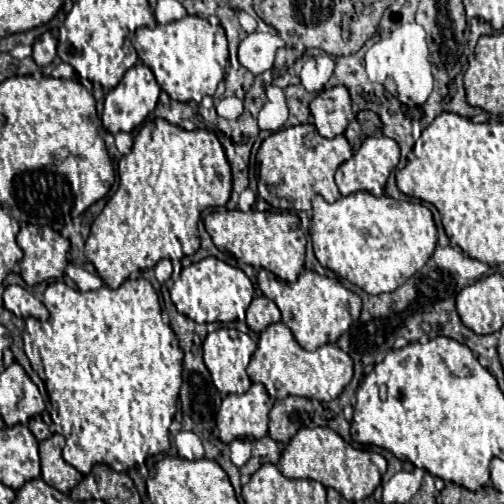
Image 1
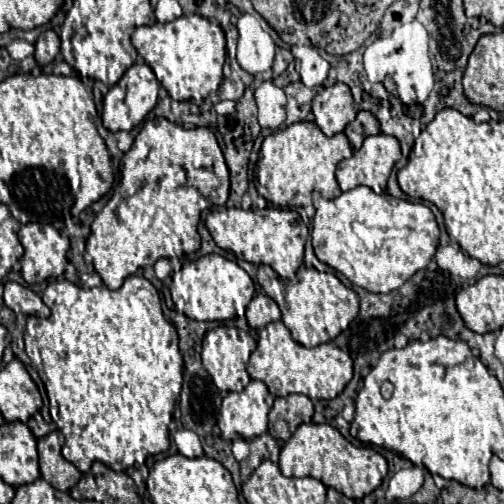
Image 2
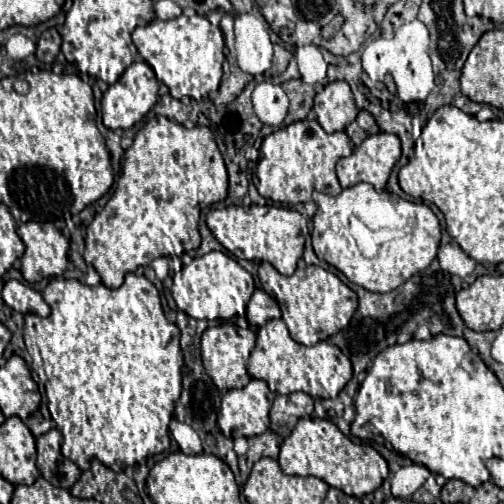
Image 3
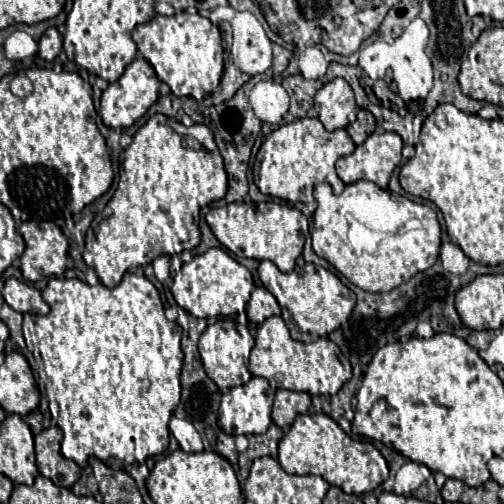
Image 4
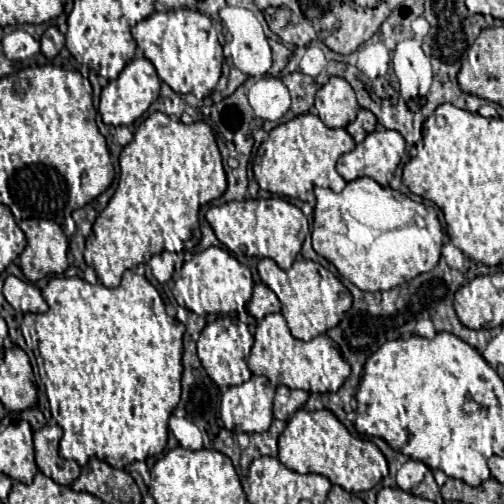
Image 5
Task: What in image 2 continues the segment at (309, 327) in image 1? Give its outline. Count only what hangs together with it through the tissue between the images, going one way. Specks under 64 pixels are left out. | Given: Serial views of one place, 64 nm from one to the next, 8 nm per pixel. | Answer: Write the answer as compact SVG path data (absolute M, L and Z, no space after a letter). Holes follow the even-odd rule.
M262 264L258 268L256 278L264 294L268 294L280 306L282 322L292 332L292 338L306 348L314 348L318 344L334 340L342 330L350 326L350 322L358 314L358 306L360 306L358 294L348 286L344 286L334 274L318 272L316 268L302 266L298 270L298 278L282 280L280 276L276 276L276 272L272 272L272 268Z

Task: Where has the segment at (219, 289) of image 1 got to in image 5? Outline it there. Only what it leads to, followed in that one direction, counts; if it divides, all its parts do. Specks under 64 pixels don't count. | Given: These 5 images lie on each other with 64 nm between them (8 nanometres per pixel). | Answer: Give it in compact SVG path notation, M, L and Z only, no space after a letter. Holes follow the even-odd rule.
M210 246L192 256L192 260L184 262L180 276L175 281L174 298L182 308L188 308L200 316L206 314L230 314L246 308L252 296L252 274L250 268L238 262L226 248Z

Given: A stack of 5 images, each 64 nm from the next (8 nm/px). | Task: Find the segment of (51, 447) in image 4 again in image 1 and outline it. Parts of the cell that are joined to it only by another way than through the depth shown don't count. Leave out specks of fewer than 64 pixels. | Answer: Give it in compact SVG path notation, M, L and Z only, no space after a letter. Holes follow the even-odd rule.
M52 434L48 440L42 440L38 448L42 462L42 480L60 492L70 492L82 480L82 474L62 458L64 436Z

